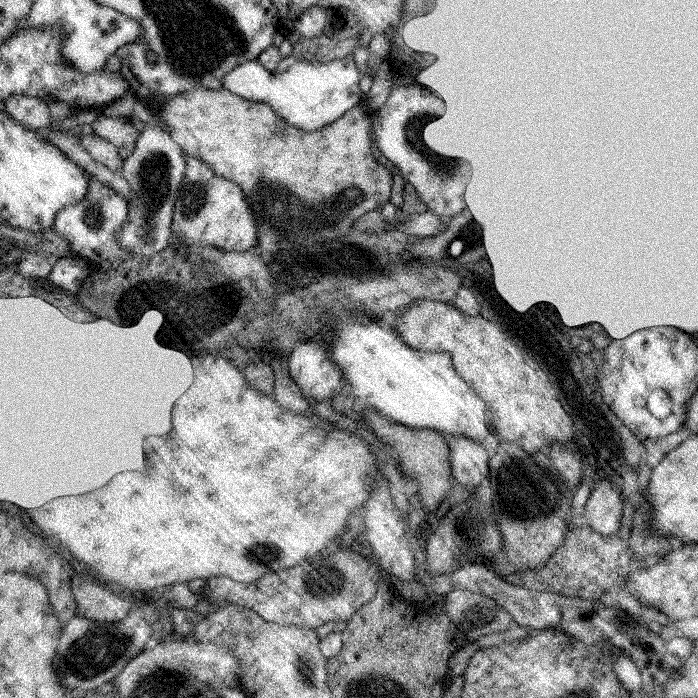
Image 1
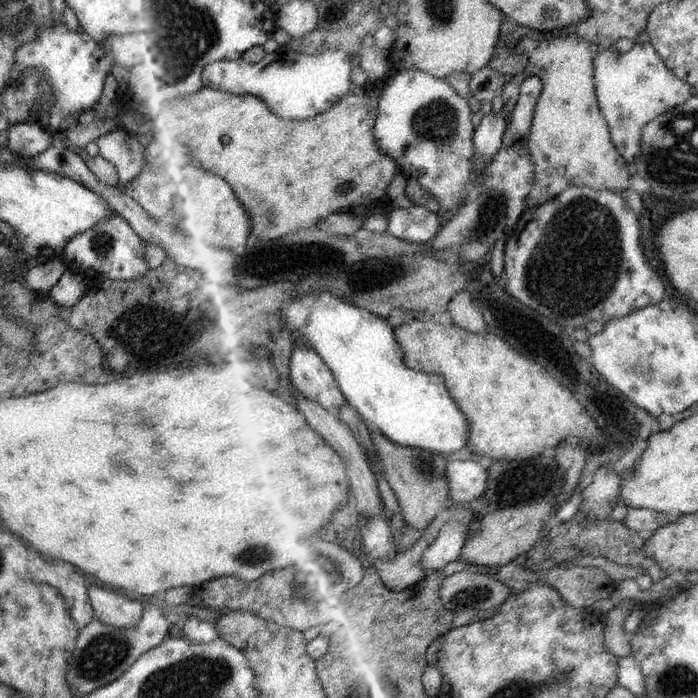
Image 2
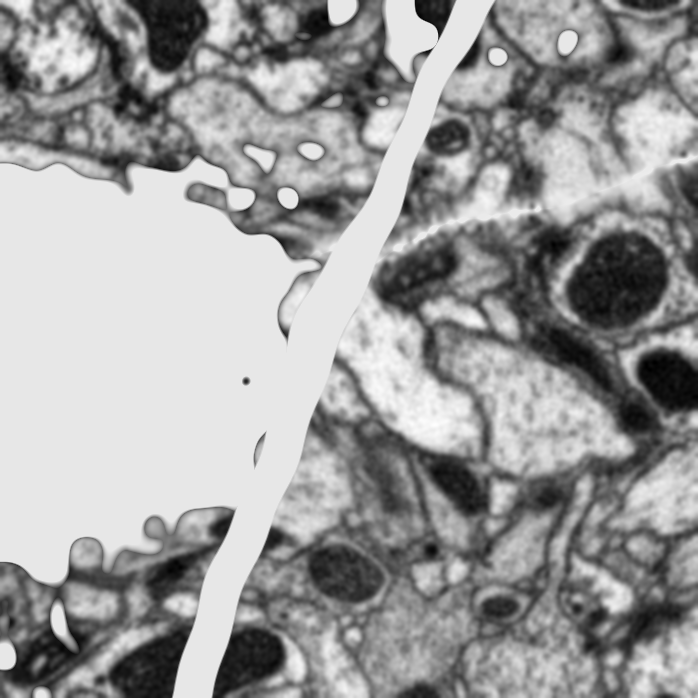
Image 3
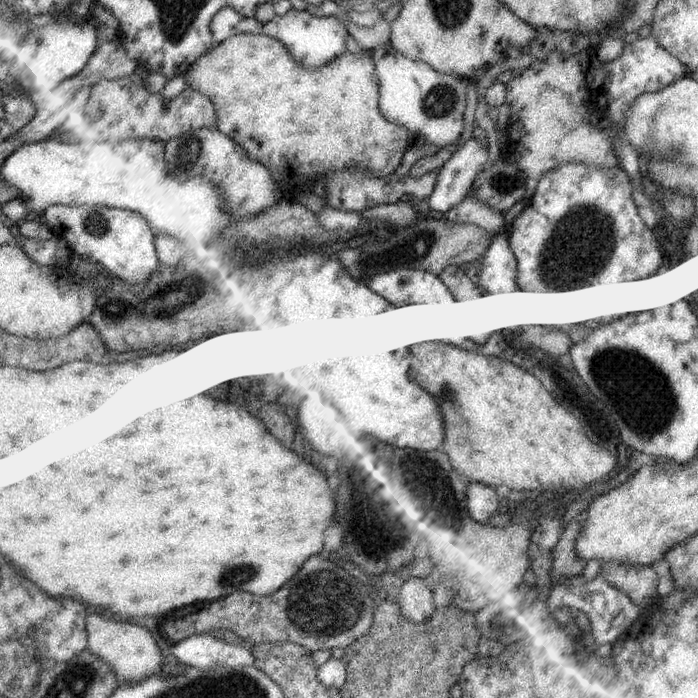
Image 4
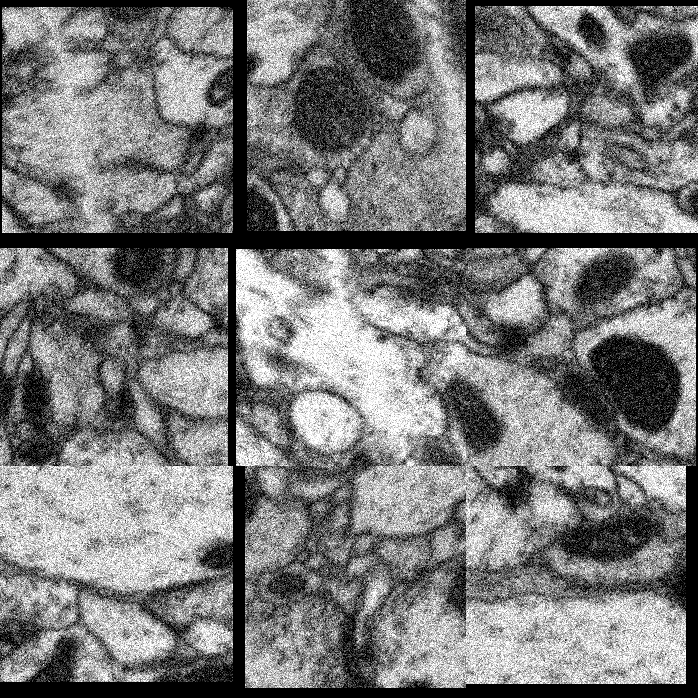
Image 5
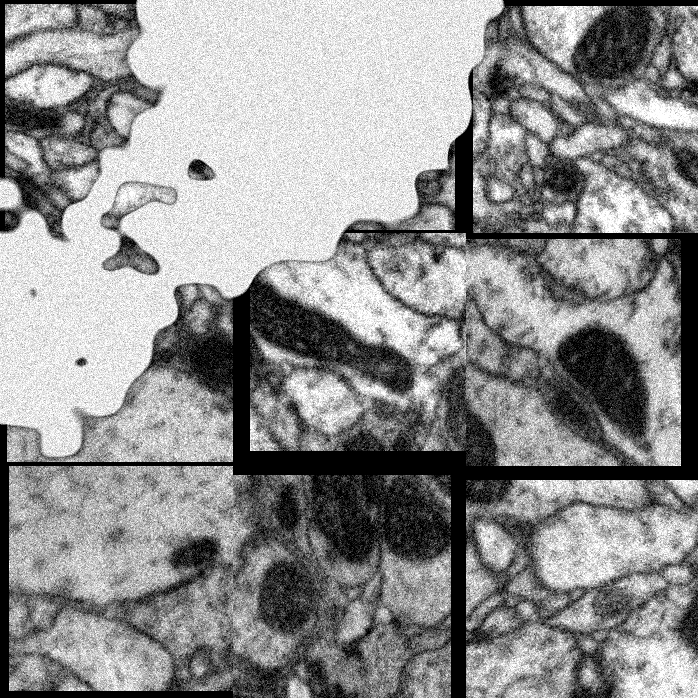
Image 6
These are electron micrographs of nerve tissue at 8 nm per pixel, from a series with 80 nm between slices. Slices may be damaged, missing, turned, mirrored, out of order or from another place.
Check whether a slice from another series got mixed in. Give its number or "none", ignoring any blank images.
none

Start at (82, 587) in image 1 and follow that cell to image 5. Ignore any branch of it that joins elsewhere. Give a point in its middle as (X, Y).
(134, 636)

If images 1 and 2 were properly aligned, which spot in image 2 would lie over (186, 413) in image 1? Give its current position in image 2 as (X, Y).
(191, 421)

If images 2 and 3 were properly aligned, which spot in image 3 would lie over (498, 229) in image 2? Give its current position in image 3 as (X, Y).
(531, 240)

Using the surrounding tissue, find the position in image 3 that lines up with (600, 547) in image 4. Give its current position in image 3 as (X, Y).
(615, 533)

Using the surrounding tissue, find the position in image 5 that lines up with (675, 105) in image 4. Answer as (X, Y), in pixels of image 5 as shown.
(206, 368)

